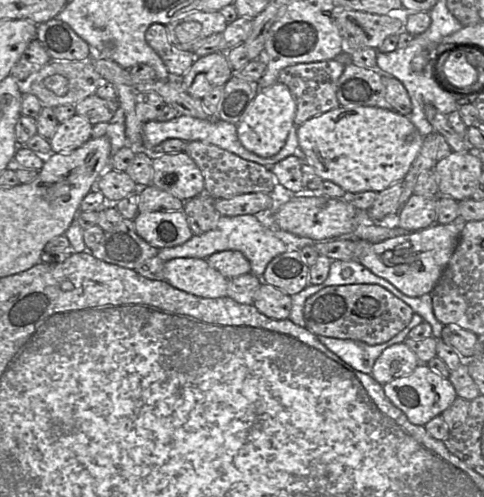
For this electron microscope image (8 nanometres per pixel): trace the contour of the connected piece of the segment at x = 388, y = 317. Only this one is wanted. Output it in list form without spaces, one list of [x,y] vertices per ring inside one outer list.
[[[377,284],[327,286],[309,297],[304,305],[306,328],[316,336],[382,344],[411,321],[414,311],[384,287]]]

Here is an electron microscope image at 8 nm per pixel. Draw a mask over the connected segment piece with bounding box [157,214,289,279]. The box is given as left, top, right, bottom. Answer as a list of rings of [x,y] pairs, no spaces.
[[[255,215],[221,216],[215,228],[201,235],[193,235],[182,245],[160,249],[157,257],[164,262],[174,258],[207,259],[214,253],[235,250],[241,252],[250,262],[251,273],[262,279],[269,262],[276,256],[289,251],[289,247],[277,238]]]

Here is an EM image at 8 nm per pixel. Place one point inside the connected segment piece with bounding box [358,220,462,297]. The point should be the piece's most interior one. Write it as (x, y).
(413, 263)

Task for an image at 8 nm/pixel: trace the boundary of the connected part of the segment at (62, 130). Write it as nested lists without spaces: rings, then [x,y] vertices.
[[[74,115],[59,123],[49,139],[53,153],[70,153],[91,139],[92,124],[85,118]]]

